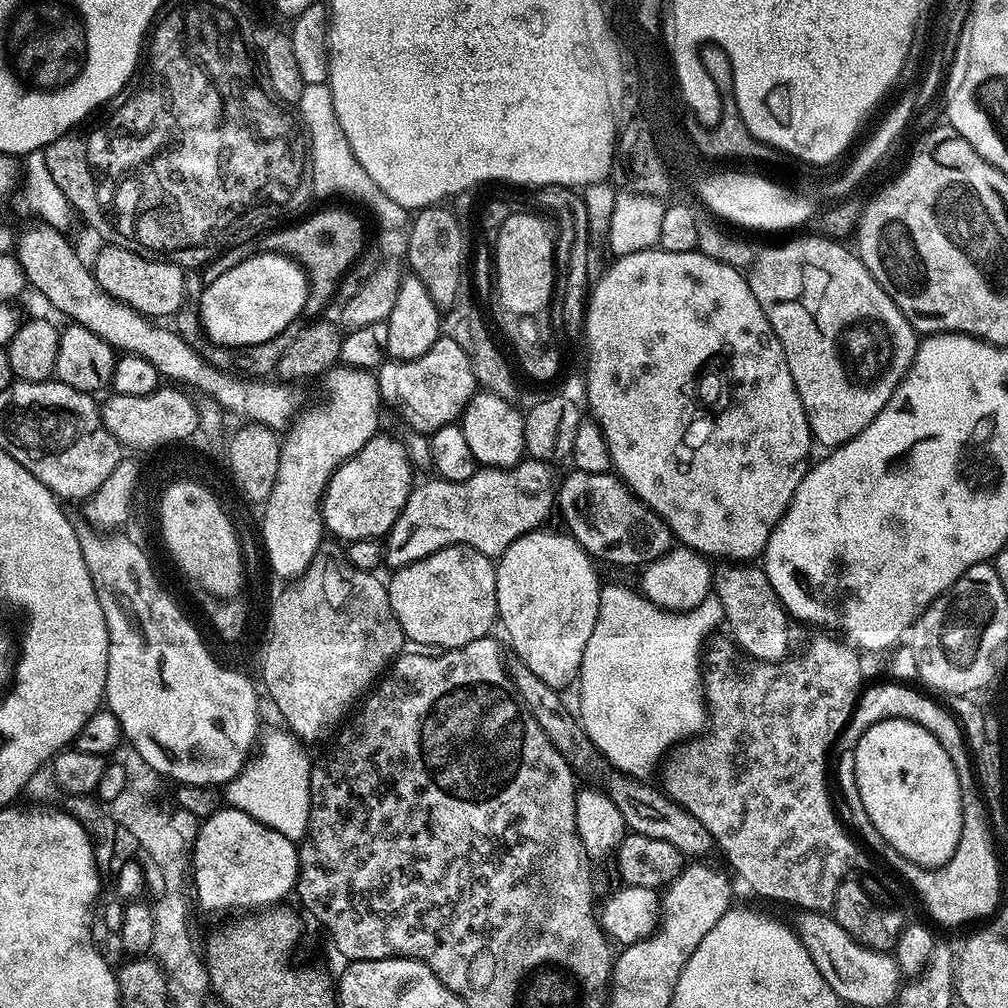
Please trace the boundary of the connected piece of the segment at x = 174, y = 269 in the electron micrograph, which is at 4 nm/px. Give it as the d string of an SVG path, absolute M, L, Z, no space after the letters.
M113 244L101 249L94 263L94 275L98 286L107 296L113 296L118 303L130 306L141 316L149 318L172 316L183 306L185 269L162 261L143 263L135 260L130 250Z

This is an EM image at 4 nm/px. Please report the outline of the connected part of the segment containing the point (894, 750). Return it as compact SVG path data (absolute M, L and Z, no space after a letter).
M883 720L862 734L850 760L862 806L890 847L924 868L947 864L960 841L962 806L954 762L938 738L912 721Z

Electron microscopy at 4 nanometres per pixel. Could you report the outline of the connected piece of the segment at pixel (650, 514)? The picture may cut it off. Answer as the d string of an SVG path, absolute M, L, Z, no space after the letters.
M611 471L569 472L561 484L559 481L558 504L560 500L560 512L568 523L567 531L589 556L608 564L647 566L672 551L674 537L668 523L643 504L619 476Z

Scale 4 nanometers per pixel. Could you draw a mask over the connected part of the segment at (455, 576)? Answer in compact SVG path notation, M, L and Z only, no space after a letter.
M452 544L449 548L443 548L438 550L434 554L430 554L426 558L421 560L416 560L412 564L408 564L405 568L397 568L391 573L392 580L387 581L388 586L388 597L390 598L390 606L394 610L394 614L398 618L398 622L402 626L405 637L409 641L412 640L413 645L424 646L420 644L429 644L429 649L432 650L447 650L449 648L461 648L466 646L470 642L474 642L478 638L489 635L493 630L492 623L495 625L497 623L498 617L496 614L496 565L494 563L493 557L484 556L478 550L473 548L467 548L465 544Z

